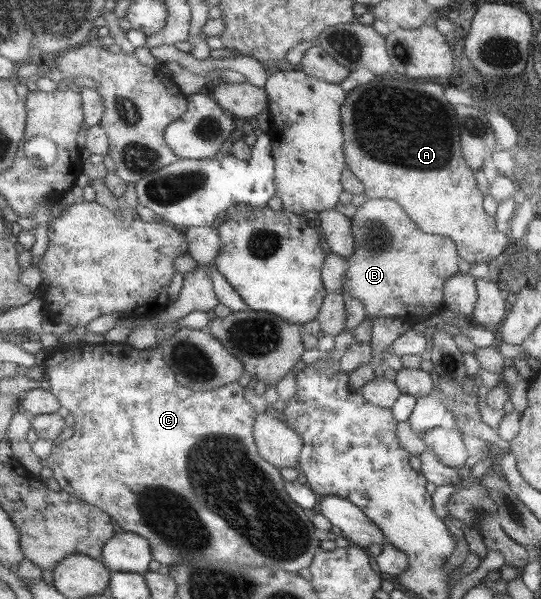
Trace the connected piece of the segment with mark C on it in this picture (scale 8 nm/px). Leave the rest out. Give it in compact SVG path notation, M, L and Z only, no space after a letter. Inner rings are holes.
M167 323L163 329L161 329L157 334L157 346L149 349L135 349L129 345L129 343L109 343L102 342L98 344L77 344L76 342L68 343L68 344L59 344L55 348L49 349L49 355L45 358L45 386L47 386L50 392L53 392L55 396L58 397L60 404L65 407L69 411L69 413L75 418L75 425L73 427L74 433L64 441L61 441L55 448L51 451L51 454L47 456L46 459L41 460L42 466L45 468L50 467L52 471L54 471L54 479L61 486L61 490L65 490L72 495L78 496L81 500L86 500L87 502L94 504L95 506L101 507L109 516L111 516L112 520L117 525L118 529L123 530L125 532L134 532L143 538L147 538L150 541L151 549L153 550L154 560L158 561L162 570L167 571L171 565L177 564L179 561L190 561L195 559L205 559L212 561L231 561L232 563L239 563L240 565L267 565L282 568L287 572L299 572L301 568L310 568L312 565L313 559L317 554L317 551L320 551L321 540L317 538L317 527L314 525L314 522L307 518L307 514L305 514L305 509L301 508L299 504L297 504L288 493L286 489L285 480L283 480L283 476L281 476L281 472L279 472L279 468L274 464L271 464L270 461L264 458L264 456L258 451L258 445L256 444L256 440L254 437L254 420L255 420L255 412L253 406L247 402L247 398L245 398L244 392L244 381L237 381L234 383L229 383L223 385L223 388L215 388L215 390L209 390L207 392L195 392L195 390L187 389L186 386L183 386L178 380L175 374L174 369L167 364L167 361L164 359L163 353L160 351L160 346L167 339L173 338L177 332L179 332L179 325L175 323Z

